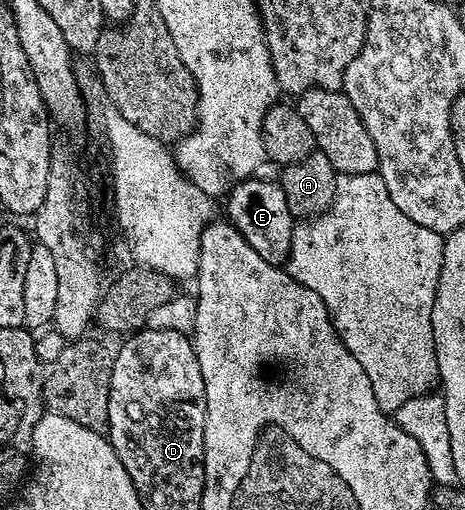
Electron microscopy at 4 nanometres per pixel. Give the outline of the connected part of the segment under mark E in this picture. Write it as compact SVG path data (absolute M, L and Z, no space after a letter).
M255 175L247 180L239 181L225 198L225 216L231 225L244 235L244 239L268 263L279 267L285 266L290 260L292 235L296 218L288 211L288 199L284 199L284 191L277 180L261 181Z

